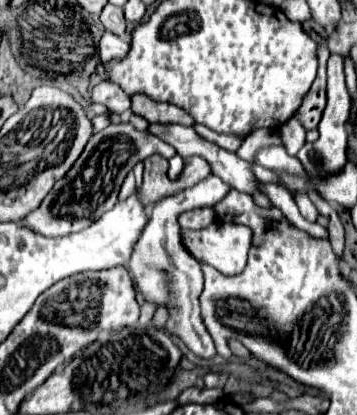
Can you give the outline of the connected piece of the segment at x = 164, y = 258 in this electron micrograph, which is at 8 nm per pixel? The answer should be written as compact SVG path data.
M209 175L205 180L195 184L193 188L187 188L175 196L163 198L155 204L149 222L145 224L145 232L141 232L141 240L137 240L133 248L133 256L129 258L129 270L135 276L135 282L145 298L145 302L155 306L165 306L169 312L169 320L165 322L165 330L169 334L175 334L183 340L183 344L199 358L211 360L215 358L215 346L205 330L205 324L199 314L199 294L203 290L203 274L199 270L197 260L185 252L183 238L180 235L180 226L177 216L185 210L201 208L201 206L213 206L217 204L227 192L231 190L229 184L219 177Z

